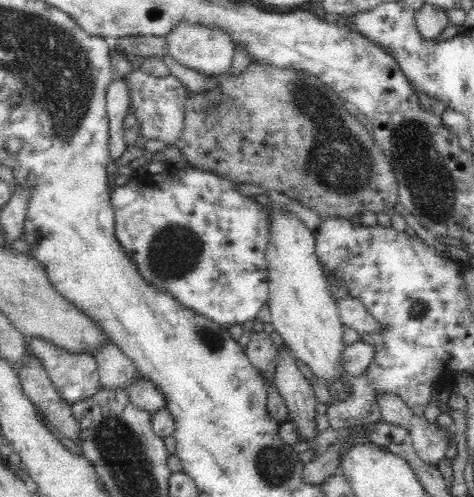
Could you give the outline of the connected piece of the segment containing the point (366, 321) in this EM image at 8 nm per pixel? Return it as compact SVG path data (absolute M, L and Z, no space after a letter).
M348 295L346 298L335 300L335 302L343 324L354 328L358 334L363 335L364 333L377 333L379 331L380 323L368 314L360 300Z

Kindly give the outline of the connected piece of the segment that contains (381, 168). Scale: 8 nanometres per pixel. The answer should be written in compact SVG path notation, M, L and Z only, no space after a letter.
M254 60L250 62L248 68L244 68L244 72L240 72L240 76L233 76L231 70L226 70L224 74L210 77L216 79L216 83L218 83L216 88L212 88L210 92L204 92L204 94L193 94L192 92L187 94L183 127L175 142L184 158L186 158L188 166L219 174L236 184L257 184L265 189L277 190L290 198L295 198L302 206L316 211L321 219L352 217L365 212L387 212L399 202L394 171L390 166L388 157L380 150L380 147L372 138L369 127L366 123L362 123L355 118L349 112L348 104L340 100L340 97L334 90L330 90L327 86L324 86L317 76L298 72L293 68L278 68L277 66L266 64L261 60Z

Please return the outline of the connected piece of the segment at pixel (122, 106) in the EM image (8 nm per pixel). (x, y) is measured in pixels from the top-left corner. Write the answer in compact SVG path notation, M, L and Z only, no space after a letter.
M116 78L106 88L106 108L108 113L109 158L120 158L126 152L124 139L124 118L130 110L130 91L124 78Z

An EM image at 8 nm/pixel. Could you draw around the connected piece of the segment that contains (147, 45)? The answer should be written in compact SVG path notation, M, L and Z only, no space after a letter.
M124 36L111 40L111 46L125 54L134 54L140 58L158 58L169 54L167 38L164 36Z

